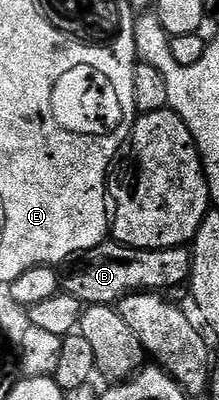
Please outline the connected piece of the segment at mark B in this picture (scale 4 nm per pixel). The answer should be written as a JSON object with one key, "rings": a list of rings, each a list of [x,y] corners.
{"rings":[[[104,240],[101,245],[66,263],[67,271],[63,270],[61,274],[61,290],[69,296],[77,296],[84,307],[118,304],[128,294],[168,292],[190,279],[192,257],[192,251],[187,246],[138,250],[114,240]]]}

